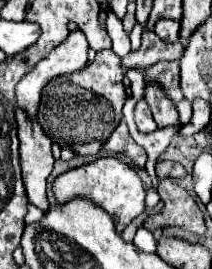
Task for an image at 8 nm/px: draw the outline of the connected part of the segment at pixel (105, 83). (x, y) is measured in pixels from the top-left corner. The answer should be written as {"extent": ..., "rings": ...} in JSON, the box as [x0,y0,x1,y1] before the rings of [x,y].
{"extent":[38,49,126,155],"rings":[[[112,49],[98,51],[92,65],[46,85],[38,109],[38,123],[60,147],[70,147],[76,155],[96,155],[122,119],[122,105],[126,101],[122,77],[120,57]]]}

